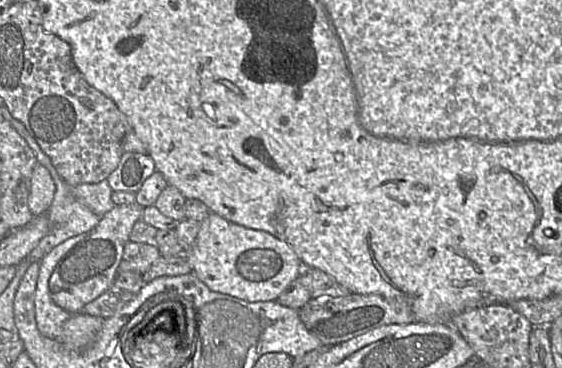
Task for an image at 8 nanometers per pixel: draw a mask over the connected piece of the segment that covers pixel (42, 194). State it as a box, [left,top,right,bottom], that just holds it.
[28,163,55,216]

